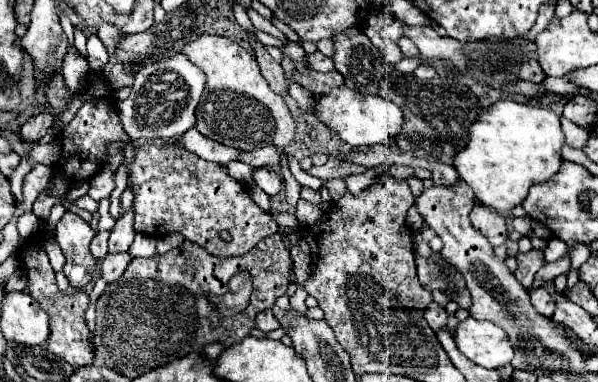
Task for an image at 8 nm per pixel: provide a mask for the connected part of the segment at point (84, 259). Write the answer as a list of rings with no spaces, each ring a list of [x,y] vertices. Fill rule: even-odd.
[[[64,212],[56,224],[54,238],[66,256],[64,274],[70,286],[74,290],[82,290],[88,282],[92,282],[96,272],[96,260],[88,248],[94,238],[94,230],[78,214]]]

